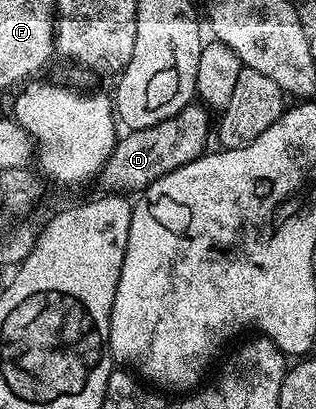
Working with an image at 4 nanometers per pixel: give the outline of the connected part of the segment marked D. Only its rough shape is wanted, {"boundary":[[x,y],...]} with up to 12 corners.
{"boundary":[[193,103],[117,140],[104,183],[136,195],[203,157],[209,110]]}

